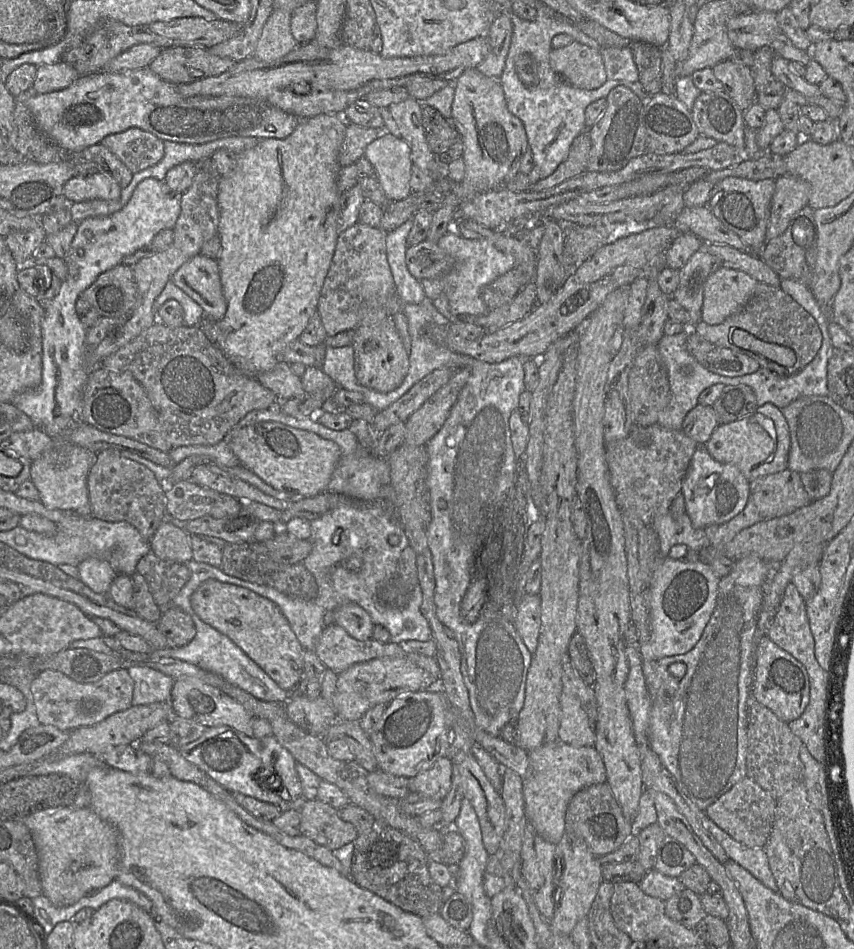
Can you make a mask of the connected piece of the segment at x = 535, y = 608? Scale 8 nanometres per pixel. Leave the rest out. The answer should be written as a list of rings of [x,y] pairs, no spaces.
[[[539,594],[519,596],[515,602],[514,624],[528,651],[536,652],[541,632],[541,600]]]

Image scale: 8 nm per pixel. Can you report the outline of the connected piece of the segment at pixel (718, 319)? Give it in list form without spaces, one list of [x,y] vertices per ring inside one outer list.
[[[719,268],[705,282],[701,320],[709,325],[721,324],[745,307],[757,284],[743,271]]]

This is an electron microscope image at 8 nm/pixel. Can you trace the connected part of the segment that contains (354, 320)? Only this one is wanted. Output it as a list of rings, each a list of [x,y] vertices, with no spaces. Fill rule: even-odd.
[[[360,221],[339,233],[317,305],[327,336],[355,329],[372,308],[383,308],[390,315],[403,312],[404,304],[396,293],[387,261],[386,236],[387,232],[383,229]]]

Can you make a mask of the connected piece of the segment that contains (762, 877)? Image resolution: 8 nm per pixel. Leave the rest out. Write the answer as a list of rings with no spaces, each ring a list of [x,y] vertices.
[[[706,816],[703,826],[720,844],[729,860],[747,870],[770,890],[778,892],[764,848],[751,848],[739,843]]]

